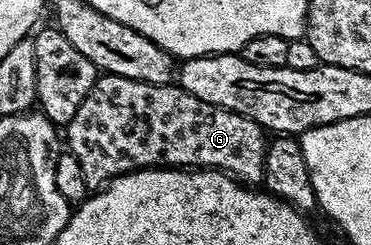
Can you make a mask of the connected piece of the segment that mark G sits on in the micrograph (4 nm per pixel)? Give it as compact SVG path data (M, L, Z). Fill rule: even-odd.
M107 73L97 78L82 105L78 105L72 120L66 124L66 131L67 150L78 157L78 165L82 165L82 174L89 189L99 189L110 179L117 179L130 171L142 171L146 167L211 169L233 176L245 185L260 185L264 181L266 153L270 146L265 128L254 120L206 101L198 101L198 97L186 93L179 85L143 83Z

